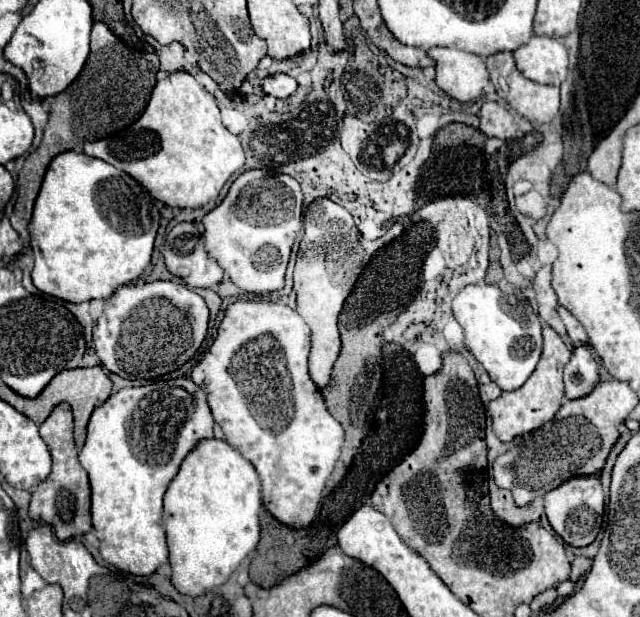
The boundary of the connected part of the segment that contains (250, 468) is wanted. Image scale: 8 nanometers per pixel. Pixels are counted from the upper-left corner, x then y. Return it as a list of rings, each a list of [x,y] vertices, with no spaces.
[[[199,440],[185,456],[163,500],[173,586],[187,596],[221,586],[259,542],[259,508],[261,482],[255,466],[225,440]]]

